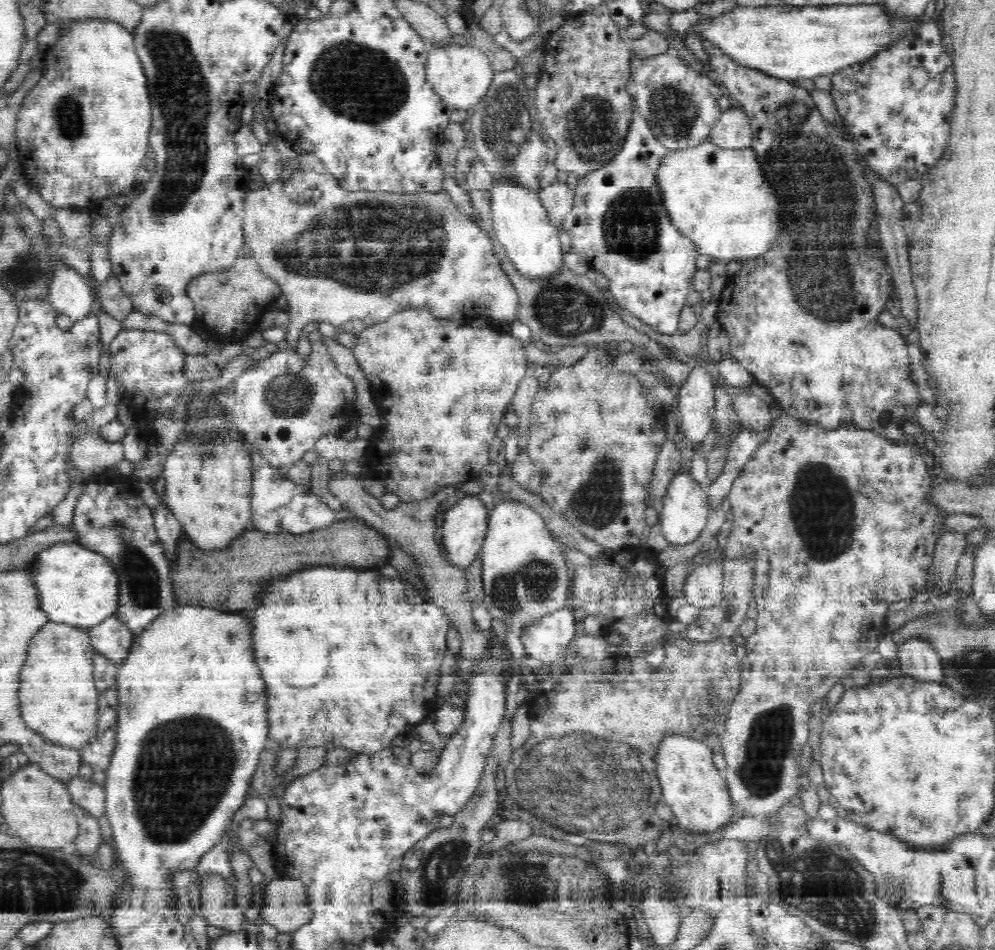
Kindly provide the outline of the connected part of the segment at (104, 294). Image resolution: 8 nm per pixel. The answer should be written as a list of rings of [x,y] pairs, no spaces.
[[[114,276],[99,282],[98,299],[101,310],[116,320],[124,320],[126,316],[135,313],[132,300],[122,291]]]

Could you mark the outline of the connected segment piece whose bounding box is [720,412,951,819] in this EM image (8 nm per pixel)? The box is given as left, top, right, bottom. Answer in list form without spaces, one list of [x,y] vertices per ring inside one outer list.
[[[786,412],[774,416],[770,430],[760,444],[760,448],[755,451],[754,458],[748,459],[742,466],[741,472],[734,478],[728,494],[734,522],[725,552],[734,556],[735,553],[742,552],[747,545],[757,549],[753,606],[758,612],[755,619],[756,632],[751,637],[747,637],[745,648],[748,653],[740,664],[741,691],[736,695],[734,704],[730,706],[724,733],[720,735],[723,756],[727,762],[726,783],[730,788],[729,791],[738,813],[742,812],[745,813],[744,816],[760,819],[774,812],[776,808],[780,808],[782,804],[788,803],[790,798],[796,795],[800,786],[799,777],[802,775],[800,752],[809,738],[810,706],[815,702],[824,701],[826,693],[832,689],[834,684],[842,681],[851,668],[858,667],[859,661],[875,650],[882,635],[889,630],[886,619],[890,606],[900,600],[914,600],[924,592],[927,573],[936,556],[936,543],[944,534],[946,520],[951,515],[950,512],[941,508],[936,500],[933,500],[933,492],[936,491],[939,481],[940,478],[926,466],[924,451],[912,451],[910,447],[887,442],[886,439],[875,435],[872,431],[856,427],[826,429],[805,419],[792,417]]]

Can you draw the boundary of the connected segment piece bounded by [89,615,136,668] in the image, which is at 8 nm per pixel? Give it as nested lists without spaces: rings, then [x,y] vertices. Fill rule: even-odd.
[[[116,615],[95,624],[89,630],[90,640],[96,652],[114,661],[116,668],[128,656],[136,635],[126,628]]]

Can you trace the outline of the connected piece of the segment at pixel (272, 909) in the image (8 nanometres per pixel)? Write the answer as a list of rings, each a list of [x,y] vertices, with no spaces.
[[[276,877],[265,886],[264,906],[258,910],[259,922],[270,924],[277,928],[280,933],[292,933],[300,928],[310,918],[310,907],[306,906],[304,898],[304,886],[299,880],[288,877]]]

